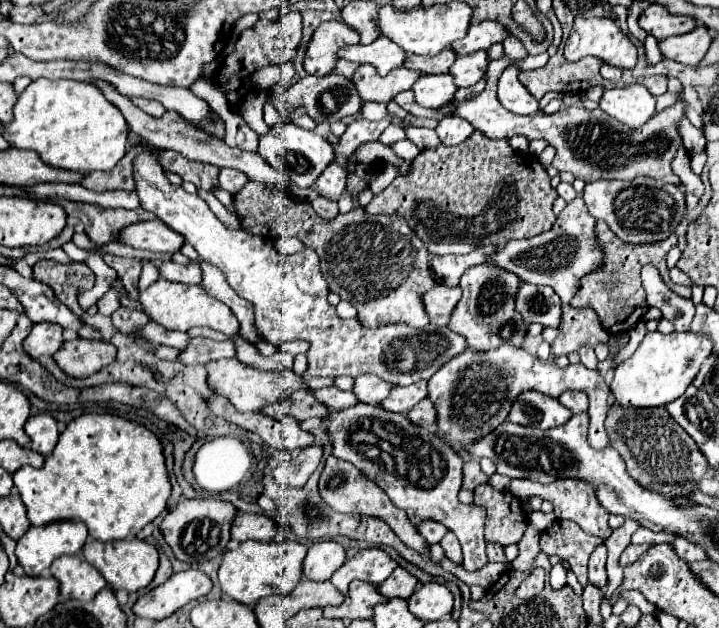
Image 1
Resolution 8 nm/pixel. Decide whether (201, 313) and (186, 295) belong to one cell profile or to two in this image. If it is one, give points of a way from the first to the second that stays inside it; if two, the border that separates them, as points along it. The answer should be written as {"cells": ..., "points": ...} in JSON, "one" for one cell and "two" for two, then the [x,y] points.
{"cells":"one","points":[[195,302]]}

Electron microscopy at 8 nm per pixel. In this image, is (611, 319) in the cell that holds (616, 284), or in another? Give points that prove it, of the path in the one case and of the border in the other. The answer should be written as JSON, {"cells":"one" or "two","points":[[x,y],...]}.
{"cells":"one","points":[[614,302]]}

